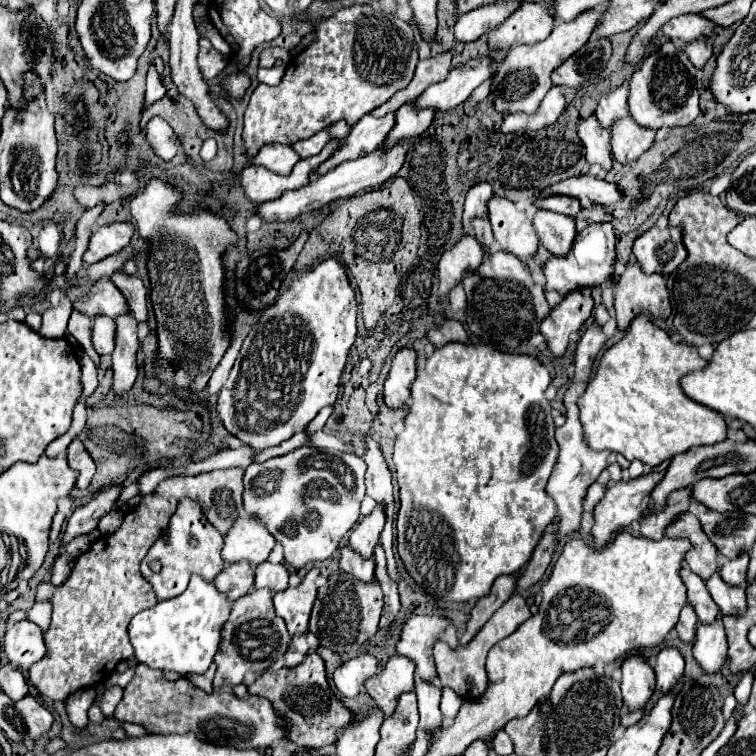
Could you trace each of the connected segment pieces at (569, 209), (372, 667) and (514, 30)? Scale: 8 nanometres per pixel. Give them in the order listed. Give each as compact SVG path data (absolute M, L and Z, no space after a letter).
M553 195L549 199L543 199L543 201L533 201L539 209L549 209L549 211L557 211L557 213L563 213L563 215L569 215L569 217L577 217L579 211L581 211L581 203L575 199L575 197L565 197L565 195Z
M359 655L347 663L343 663L333 673L333 685L339 695L355 697L363 683L377 673L377 659L371 655Z
M525 3L489 33L489 49L535 45L543 41L551 29L553 15L549 15L549 3Z

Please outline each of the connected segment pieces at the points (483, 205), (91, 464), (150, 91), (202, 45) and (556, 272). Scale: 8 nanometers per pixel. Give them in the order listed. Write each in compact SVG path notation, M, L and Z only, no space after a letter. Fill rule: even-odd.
M477 183L469 189L467 201L465 201L465 211L463 211L463 229L465 233L471 233L473 219L487 217L489 215L489 199L493 197L493 189L489 183Z
M75 439L75 441L69 445L69 455L67 455L67 459L69 459L69 463L73 465L73 469L79 471L79 477L77 477L75 487L79 487L79 489L89 487L89 483L91 483L91 479L93 479L93 475L95 475L95 461L93 461L93 457L89 455L89 451L85 449L85 445L83 445L79 439Z
M151 63L149 71L147 71L147 105L155 103L163 95L165 95L165 91L163 91L163 85L159 81L159 73L155 71L155 65Z
M201 35L199 39L199 55L197 55L197 63L199 63L199 69L201 69L201 75L205 81L211 81L213 77L217 77L225 65L227 65L227 59L221 59L219 51L211 45L211 41Z
M593 223L587 229L583 229L569 255L565 257L553 257L551 261L545 263L543 273L545 273L545 289L557 289L563 295L575 291L575 289L583 289L583 287L597 287L603 285L607 281L611 281L613 277L613 269L615 269L615 261L617 261L617 253L615 253L615 245L617 245L617 237L615 237L615 229L613 223Z

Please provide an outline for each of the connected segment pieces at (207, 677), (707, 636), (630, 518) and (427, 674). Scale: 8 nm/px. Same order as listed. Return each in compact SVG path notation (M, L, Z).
M211 665L209 669L207 669L207 673L203 673L203 675L195 675L195 677L191 677L191 681L197 685L197 687L201 687L203 691L207 691L207 693L211 693L213 691L213 687L211 687L211 681L213 681L213 673L215 673L215 665Z
M699 623L693 655L707 673L717 673L723 669L727 661L727 637L721 623Z
M663 471L659 473L649 473L647 477L637 477L637 479L629 479L629 481L619 481L615 485L611 485L605 493L605 497L595 505L595 523L591 529L595 547L605 547L613 535L617 535L621 529L629 527L631 523L639 521L639 517L643 515L645 509L649 509L651 503L651 491L657 485L657 481L661 479Z
M419 615L411 617L401 631L401 639L397 643L397 653L409 657L417 665L417 677L433 683L437 679L435 661L433 661L433 645L437 641L447 643L451 649L457 647L457 631L455 627L441 617L435 615Z

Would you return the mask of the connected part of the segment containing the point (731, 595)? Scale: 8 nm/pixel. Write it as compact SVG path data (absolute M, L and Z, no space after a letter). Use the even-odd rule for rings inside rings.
M713 575L705 583L723 615L743 615L747 611L747 597L743 587L729 587L719 575Z

